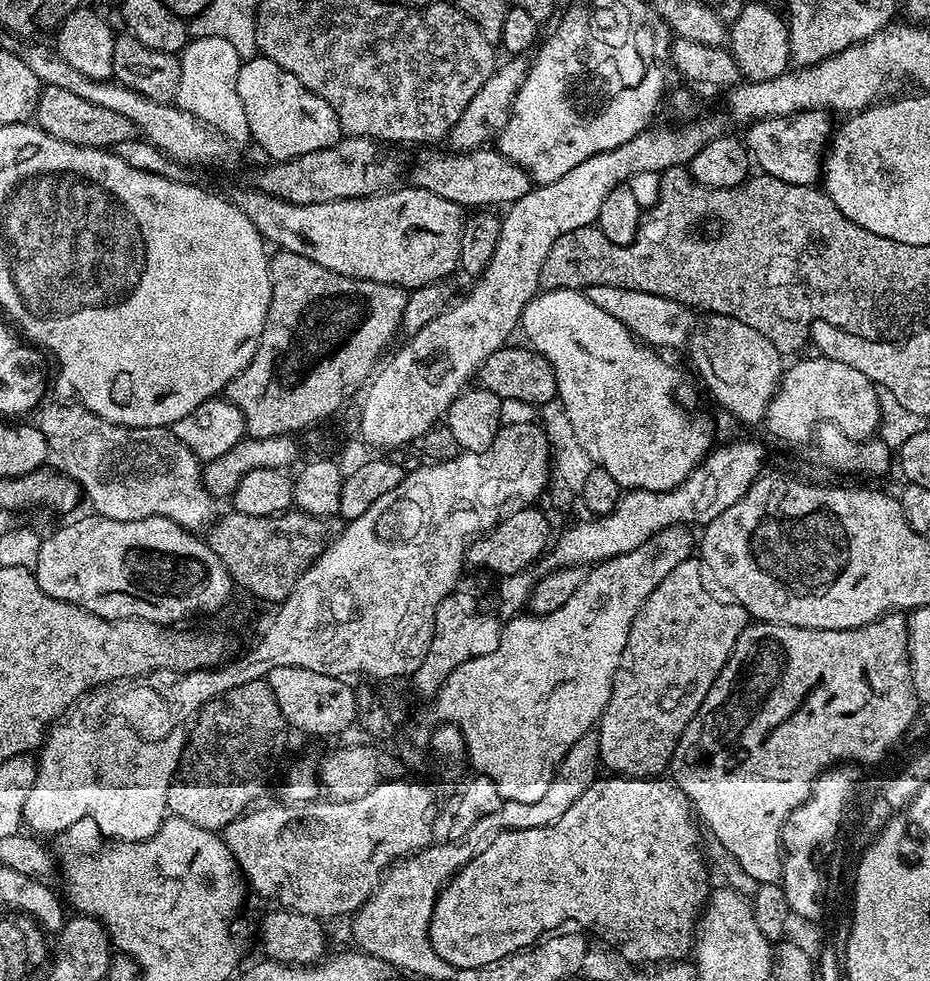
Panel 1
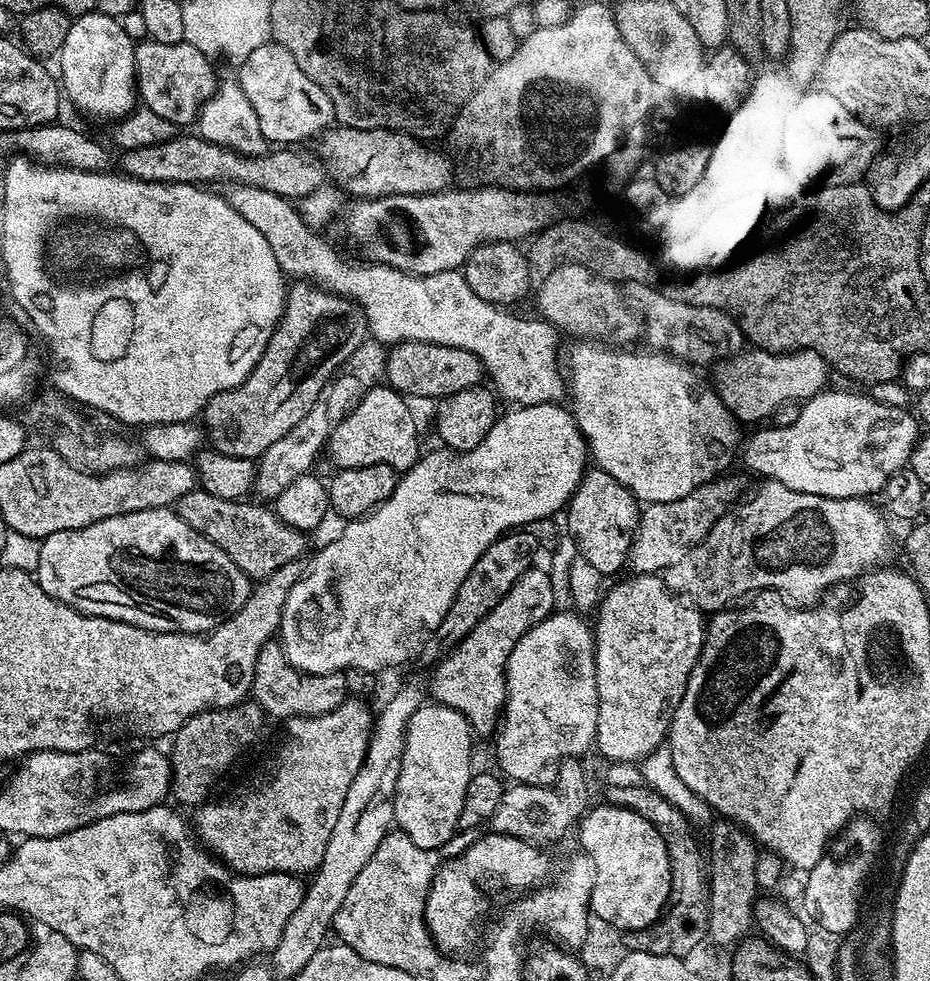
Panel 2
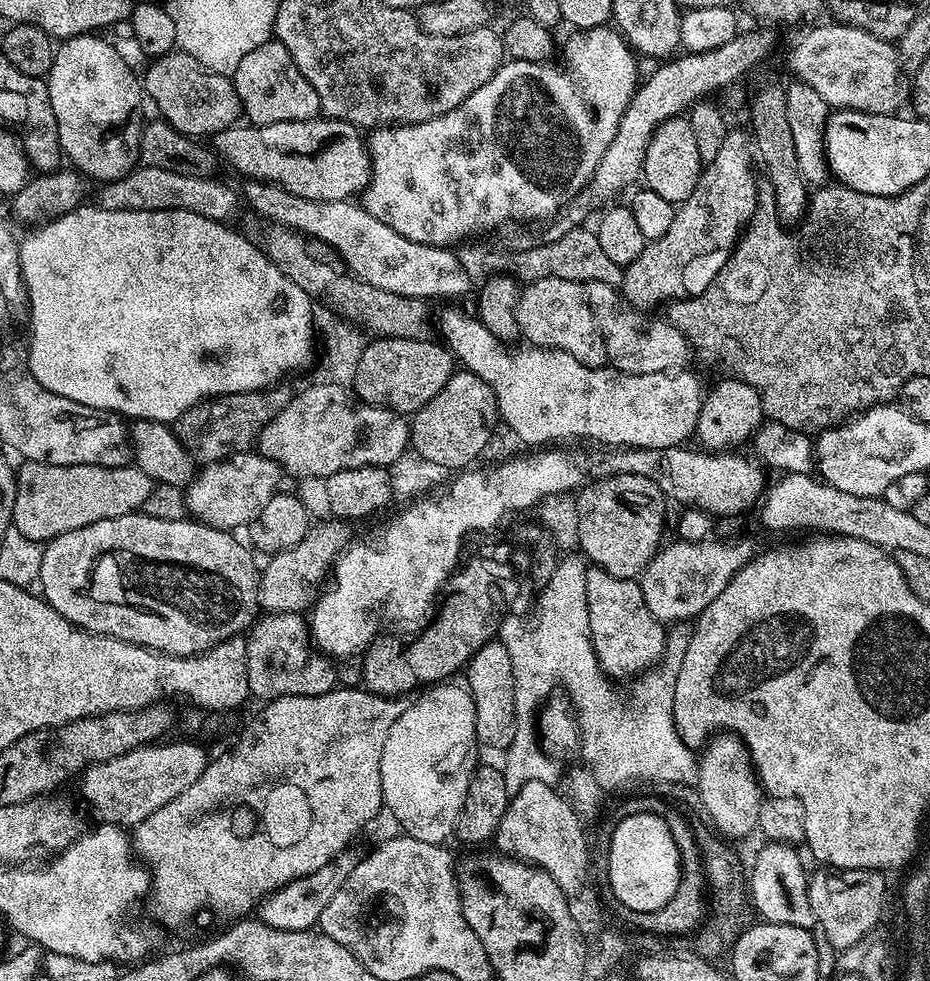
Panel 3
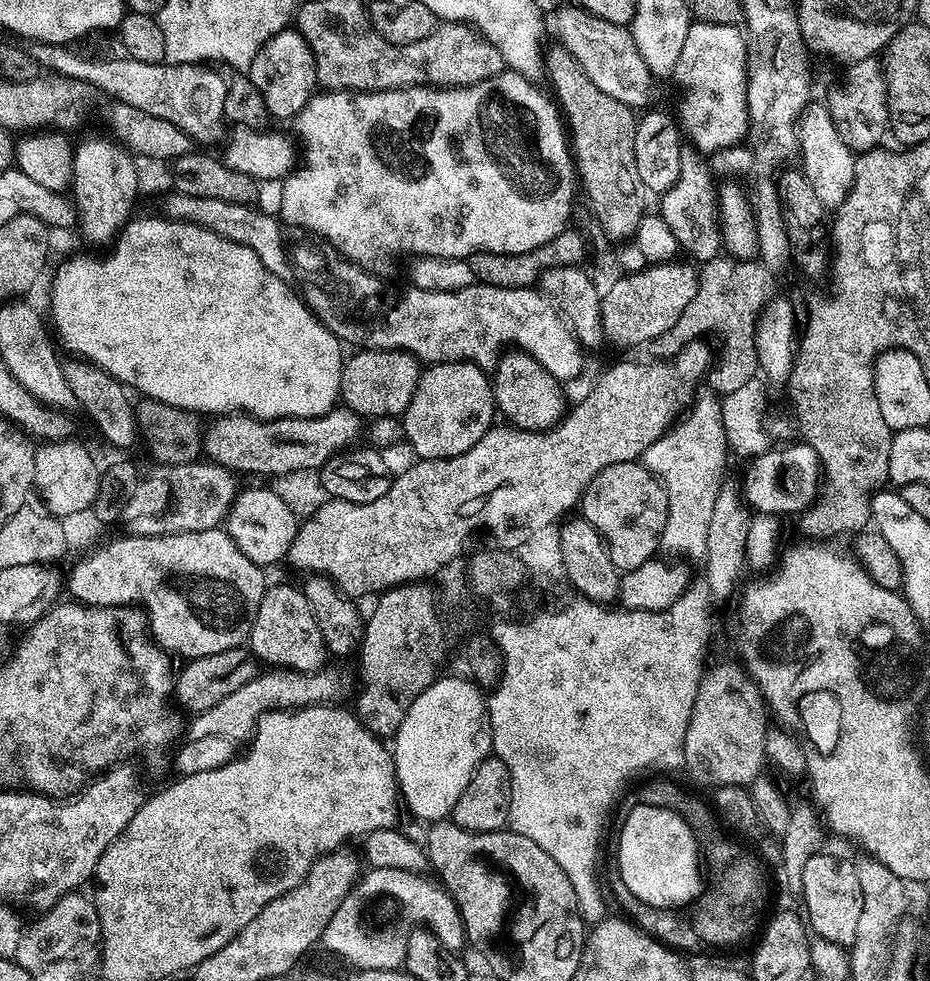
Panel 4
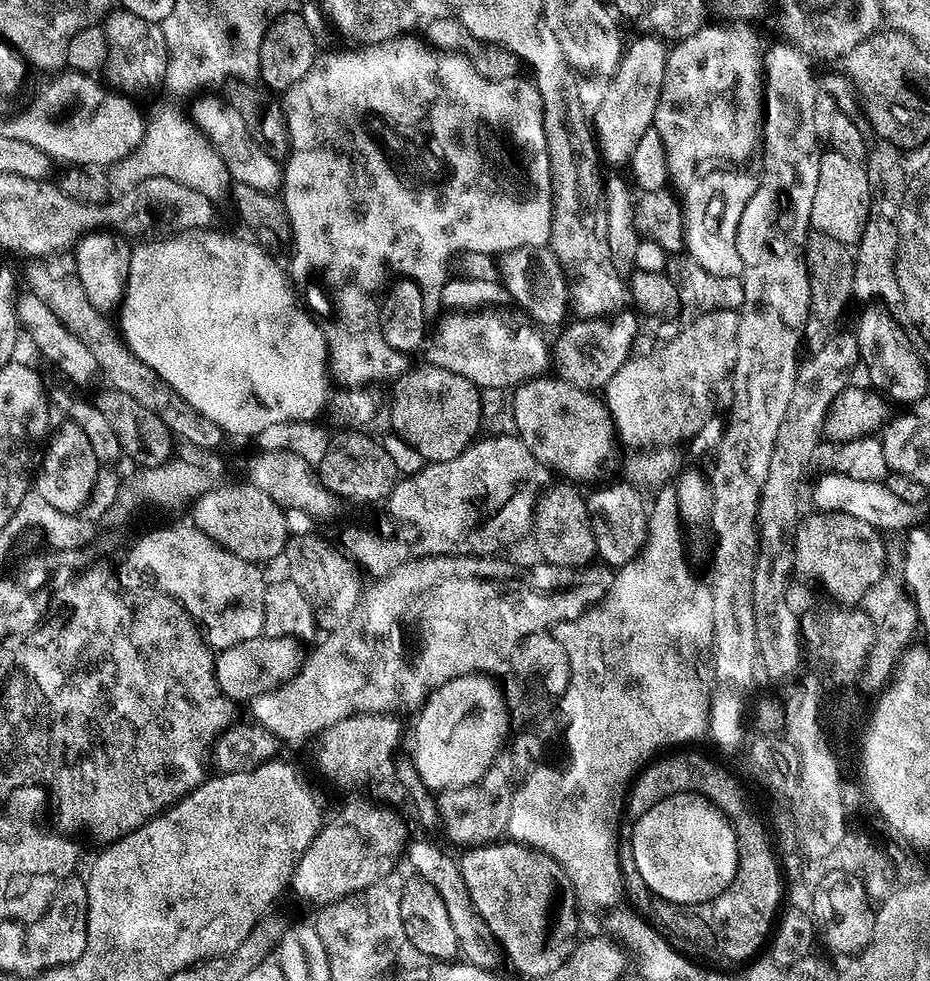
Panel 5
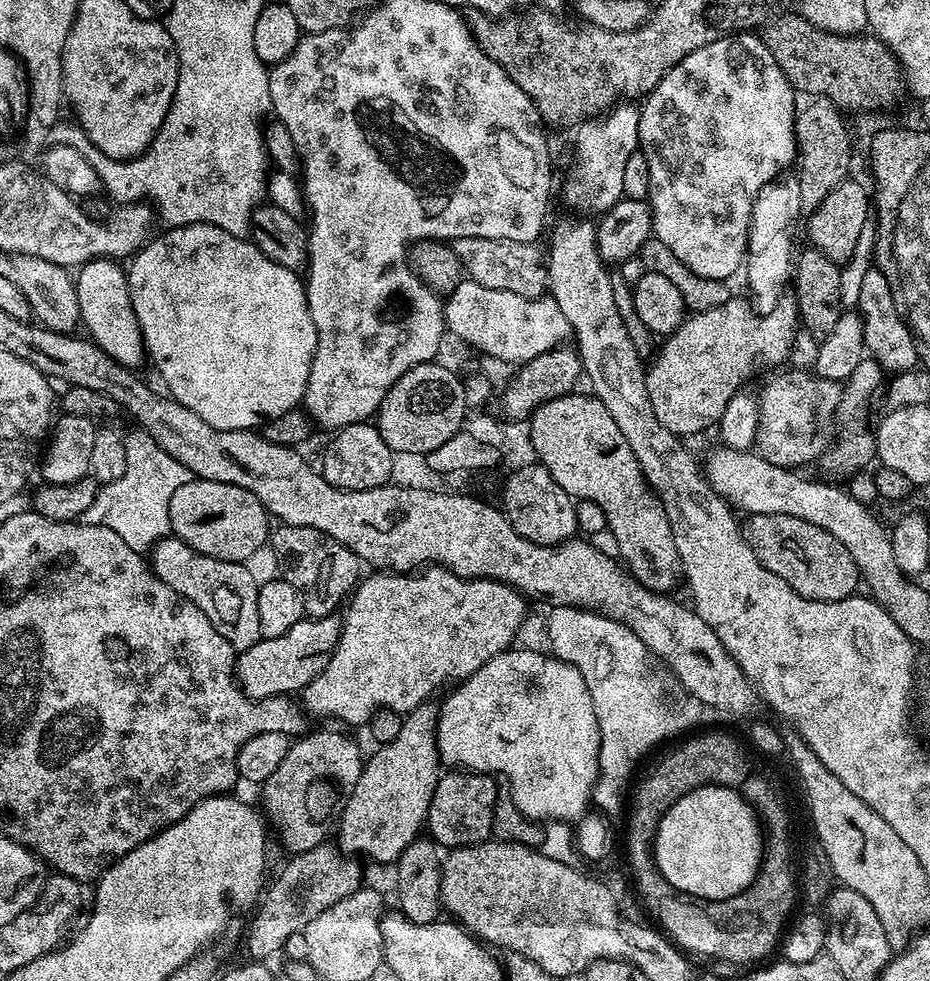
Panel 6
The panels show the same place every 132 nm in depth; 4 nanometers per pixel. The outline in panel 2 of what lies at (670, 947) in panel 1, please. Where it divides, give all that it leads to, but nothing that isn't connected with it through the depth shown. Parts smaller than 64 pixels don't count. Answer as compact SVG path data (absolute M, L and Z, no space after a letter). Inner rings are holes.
M600 802L600 805L589 807L580 817L578 833L582 852L596 863L597 881L594 882L591 911L598 918L620 930L620 932L638 931L659 920L670 904L671 860L667 857L667 848L662 837L654 826L634 813L633 810L619 808ZM489 831L487 835L477 835L466 851L459 852L457 856L447 857L436 869L432 879L425 908L425 920L437 950L444 953L445 956L464 958L471 953L468 951L475 946L476 923L479 922L480 915L484 912L484 892L480 889L480 883L483 880L501 880L508 888L524 888L523 890L535 889L537 885L545 881L544 875L548 872L548 860L544 857L545 849L543 847L505 833Z

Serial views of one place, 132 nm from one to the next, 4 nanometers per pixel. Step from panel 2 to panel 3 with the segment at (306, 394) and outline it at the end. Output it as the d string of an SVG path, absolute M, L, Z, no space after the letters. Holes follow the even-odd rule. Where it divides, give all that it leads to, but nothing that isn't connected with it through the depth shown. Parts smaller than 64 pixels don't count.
M269 386L258 392L235 392L190 406L190 410L186 410L174 422L178 442L182 442L182 446L197 462L224 460L236 452L251 449L266 422L273 420L294 395L293 389L280 387L284 386Z

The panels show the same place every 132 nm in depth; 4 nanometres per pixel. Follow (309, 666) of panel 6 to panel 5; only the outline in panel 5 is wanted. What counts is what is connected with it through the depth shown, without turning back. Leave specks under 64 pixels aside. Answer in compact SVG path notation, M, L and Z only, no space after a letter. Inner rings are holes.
M255 636L238 646L219 649L214 656L215 681L221 694L230 701L252 701L258 694L277 688L283 680L288 680L302 663L301 645L291 638L270 638Z

